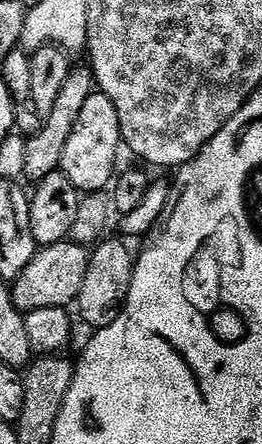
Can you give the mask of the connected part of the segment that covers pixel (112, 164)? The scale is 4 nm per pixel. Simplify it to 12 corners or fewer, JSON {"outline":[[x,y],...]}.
{"outline":[[83,102],[60,171],[78,193],[104,193],[122,151],[115,102]]}

